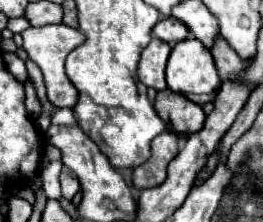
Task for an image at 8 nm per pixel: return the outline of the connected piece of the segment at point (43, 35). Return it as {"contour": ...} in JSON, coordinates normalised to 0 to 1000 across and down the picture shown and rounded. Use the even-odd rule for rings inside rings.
{"contour":[[[186,108],[186,117],[148,117],[148,126],[103,126],[95,144],[80,144],[87,162],[87,216],[103,225],[110,261],[125,279],[141,279],[141,297],[156,306],[163,342],[171,342],[171,378],[179,378],[179,441],[209,486],[278,486],[293,468],[293,396],[262,369],[255,333],[247,333],[247,261],[270,225],[285,225],[293,207],[308,207],[323,189],[323,153],[308,153],[308,135],[262,126],[247,108]]]}

